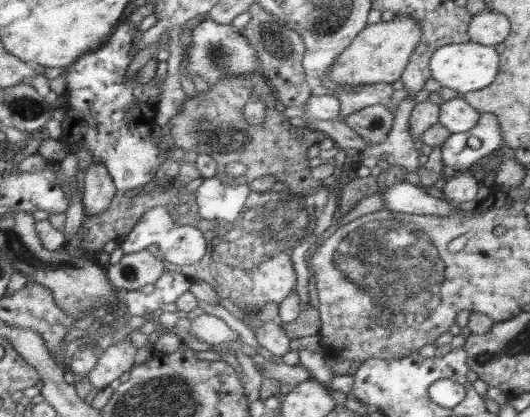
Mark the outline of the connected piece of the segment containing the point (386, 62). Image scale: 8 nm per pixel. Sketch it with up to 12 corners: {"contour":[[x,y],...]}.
{"contour":[[407,16],[367,24],[329,67],[351,87],[400,79],[421,39]]}

